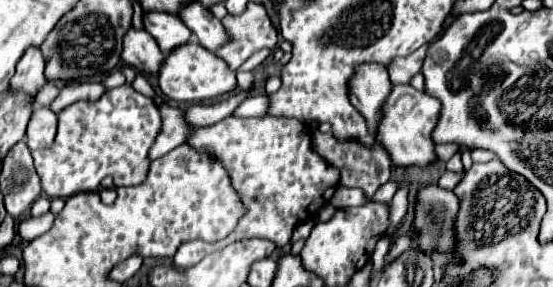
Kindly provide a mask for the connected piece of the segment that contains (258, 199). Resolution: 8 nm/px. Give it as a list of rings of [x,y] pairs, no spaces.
[[[227,116],[207,128],[191,126],[191,138],[187,144],[193,144],[199,152],[207,152],[223,164],[233,190],[245,206],[245,214],[239,218],[233,232],[219,242],[185,242],[173,258],[177,268],[191,268],[207,254],[241,238],[267,238],[279,248],[287,246],[293,226],[317,214],[319,208],[333,198],[341,180],[341,172],[313,150],[309,126],[295,118]]]

